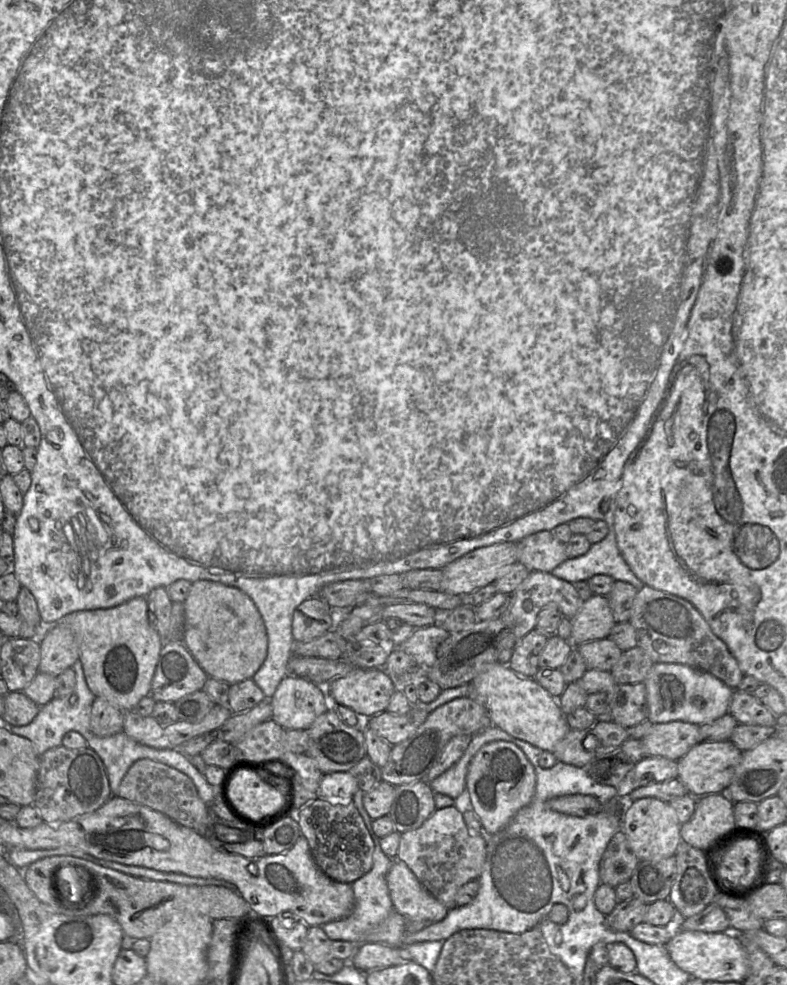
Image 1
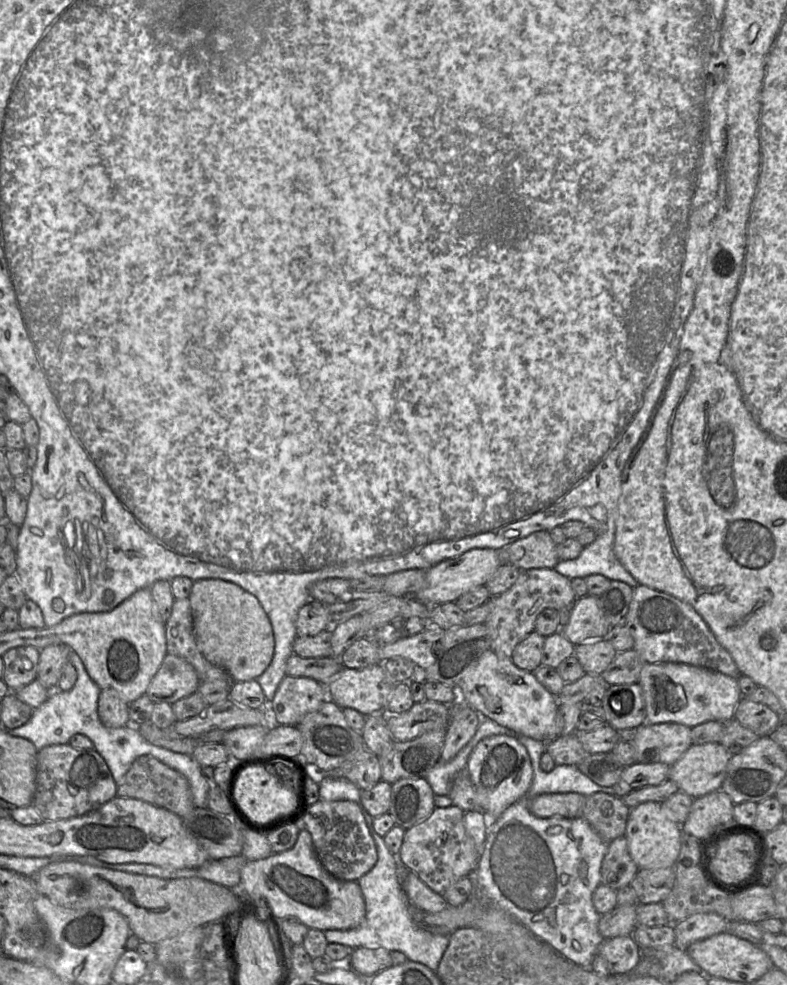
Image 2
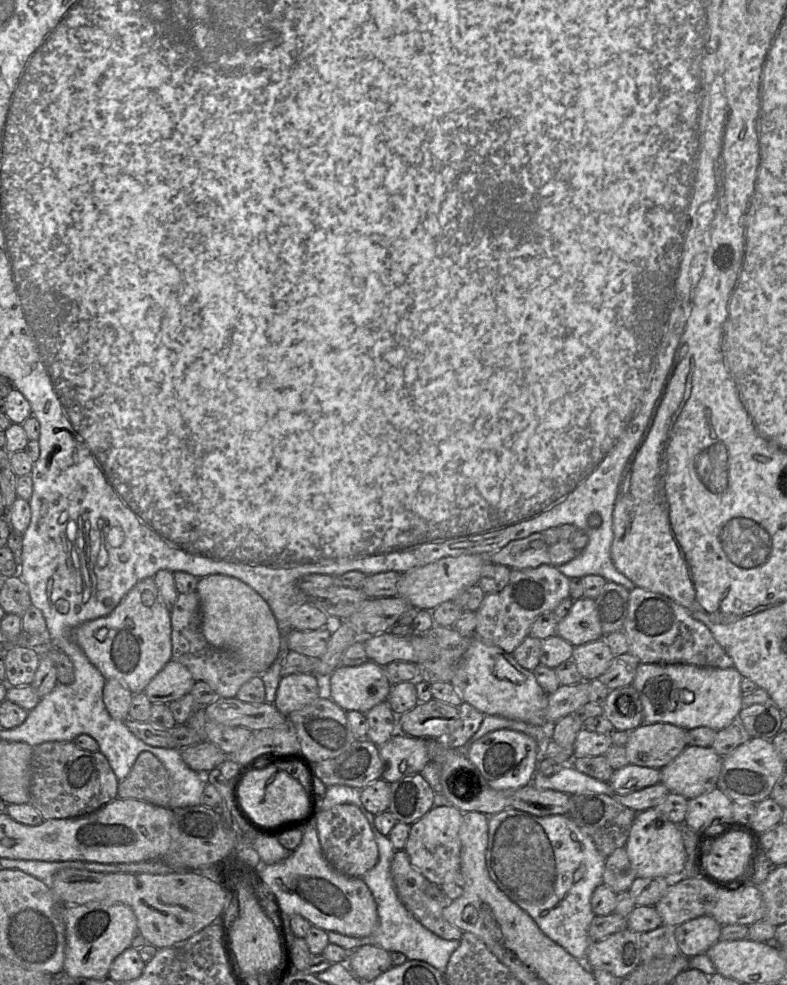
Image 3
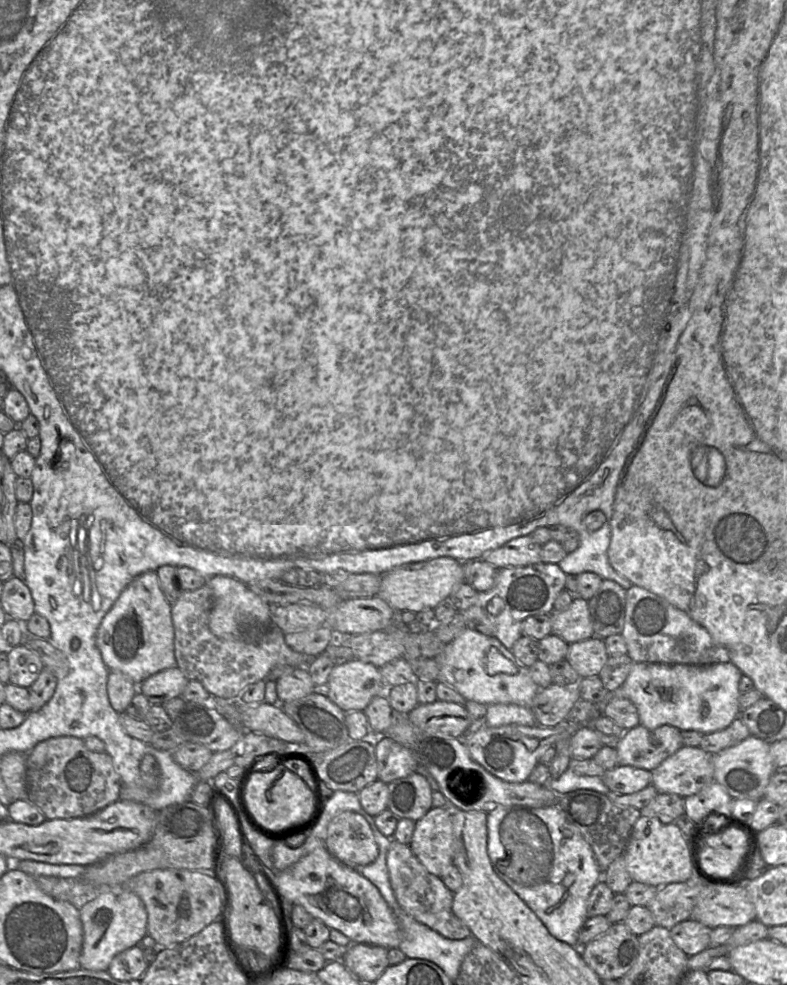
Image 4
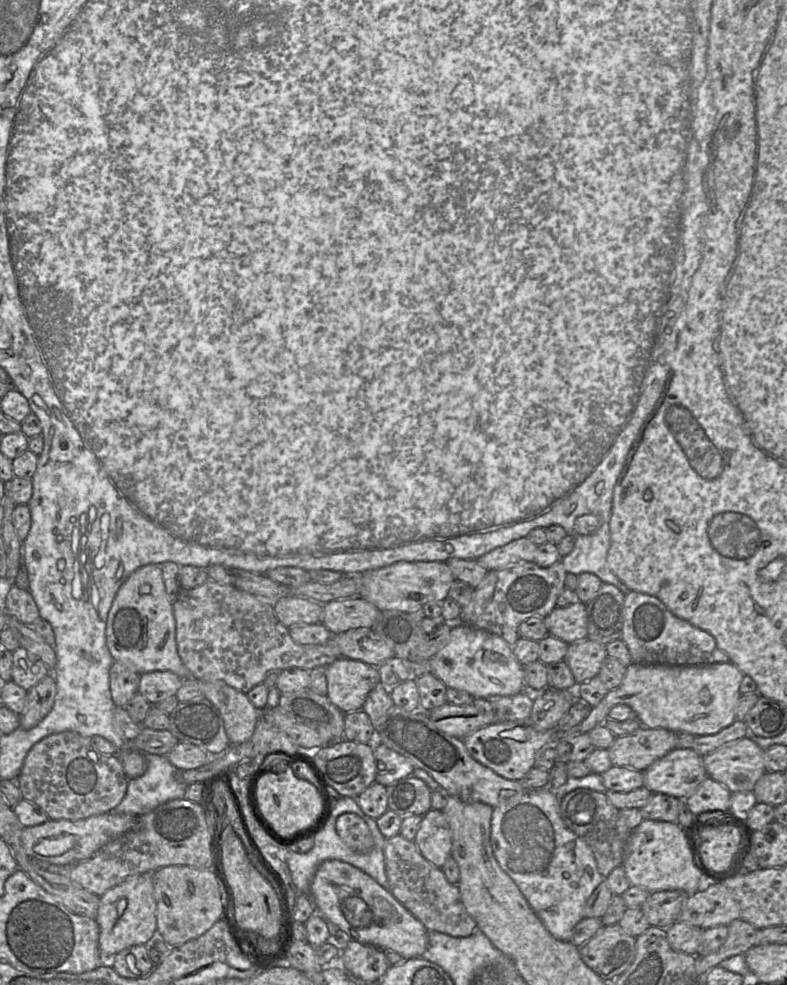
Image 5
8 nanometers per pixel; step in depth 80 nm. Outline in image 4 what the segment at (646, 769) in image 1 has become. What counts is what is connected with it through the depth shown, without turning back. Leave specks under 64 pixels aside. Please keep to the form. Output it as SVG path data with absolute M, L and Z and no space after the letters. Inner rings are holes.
M627 765L605 771L602 779L610 791L618 794L633 794L652 785L650 771Z

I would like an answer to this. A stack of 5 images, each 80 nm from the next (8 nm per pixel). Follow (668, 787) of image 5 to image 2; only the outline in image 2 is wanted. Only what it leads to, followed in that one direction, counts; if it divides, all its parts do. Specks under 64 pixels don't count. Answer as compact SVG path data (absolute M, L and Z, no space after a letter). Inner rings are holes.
M721 743L692 744L670 766L668 779L694 799L721 790L731 755Z

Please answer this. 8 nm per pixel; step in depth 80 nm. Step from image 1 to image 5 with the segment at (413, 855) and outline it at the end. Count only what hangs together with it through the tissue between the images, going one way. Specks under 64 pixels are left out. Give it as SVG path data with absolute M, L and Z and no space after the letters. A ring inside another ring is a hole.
M430 809L420 822L414 838L420 854L441 868L451 856L451 829L442 810Z

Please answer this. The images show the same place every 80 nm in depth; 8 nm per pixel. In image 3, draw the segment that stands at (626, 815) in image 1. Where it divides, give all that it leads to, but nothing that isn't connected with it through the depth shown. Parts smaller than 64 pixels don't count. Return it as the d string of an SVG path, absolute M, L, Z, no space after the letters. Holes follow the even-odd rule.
M655 808L637 813L625 848L636 877L677 878L684 870L686 853L679 826L666 819Z

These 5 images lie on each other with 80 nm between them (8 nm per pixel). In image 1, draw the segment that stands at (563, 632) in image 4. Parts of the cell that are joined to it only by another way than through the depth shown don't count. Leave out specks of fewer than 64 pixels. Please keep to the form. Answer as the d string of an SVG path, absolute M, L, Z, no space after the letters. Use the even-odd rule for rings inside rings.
M595 594L583 601L571 621L570 643L574 647L588 641L607 638L616 624L608 598Z

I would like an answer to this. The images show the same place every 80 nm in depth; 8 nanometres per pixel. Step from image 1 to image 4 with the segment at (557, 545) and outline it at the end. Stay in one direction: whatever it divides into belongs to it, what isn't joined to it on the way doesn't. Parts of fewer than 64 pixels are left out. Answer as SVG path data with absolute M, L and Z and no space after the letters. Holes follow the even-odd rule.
M531 535L521 536L490 551L482 559L496 569L533 565L542 562L542 546Z

